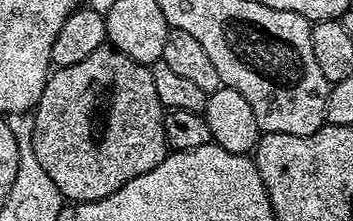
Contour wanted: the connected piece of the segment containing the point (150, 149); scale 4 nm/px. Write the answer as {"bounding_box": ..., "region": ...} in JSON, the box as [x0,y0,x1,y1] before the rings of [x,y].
{"bounding_box":[32,46,169,201],"region":[[[110,46],[98,48],[85,62],[55,68],[33,109],[32,146],[64,201],[109,198],[125,182],[149,174],[169,154],[164,114],[151,68]]]}

